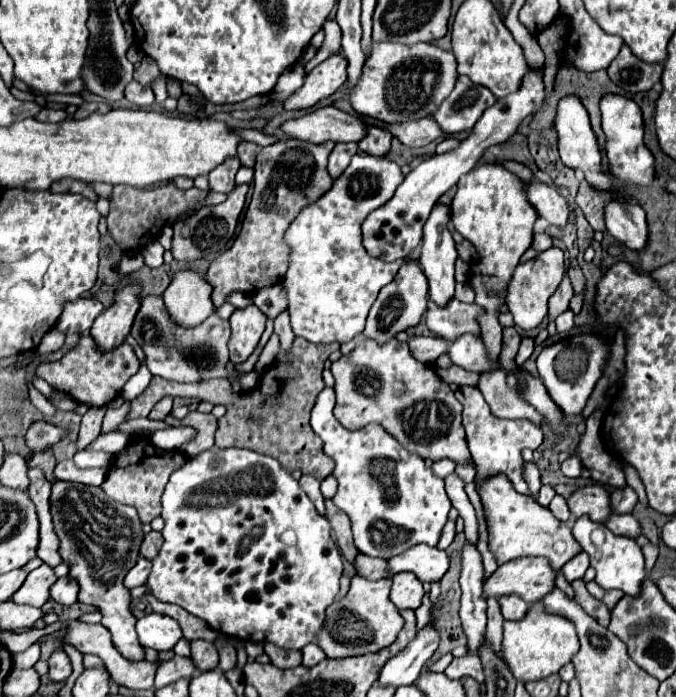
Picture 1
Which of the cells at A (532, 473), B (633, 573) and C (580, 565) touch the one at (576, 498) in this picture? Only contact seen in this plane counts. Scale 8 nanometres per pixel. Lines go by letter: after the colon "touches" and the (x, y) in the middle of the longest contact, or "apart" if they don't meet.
A: apart
B: touches (589, 518)
C: apart

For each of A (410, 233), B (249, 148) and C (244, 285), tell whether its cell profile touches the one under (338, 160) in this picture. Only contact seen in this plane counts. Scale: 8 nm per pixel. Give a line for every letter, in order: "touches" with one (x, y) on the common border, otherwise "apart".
A: apart
B: apart
C: touches (327, 163)

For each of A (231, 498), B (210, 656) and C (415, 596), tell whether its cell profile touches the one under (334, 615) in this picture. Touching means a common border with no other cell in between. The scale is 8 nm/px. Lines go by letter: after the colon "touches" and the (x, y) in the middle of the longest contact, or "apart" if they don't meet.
A: touches (325, 619)
B: apart
C: touches (389, 595)

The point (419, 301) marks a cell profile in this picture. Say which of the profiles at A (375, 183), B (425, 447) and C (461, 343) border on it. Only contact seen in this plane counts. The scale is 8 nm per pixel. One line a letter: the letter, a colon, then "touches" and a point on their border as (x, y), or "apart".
A: touches (377, 297)
B: touches (378, 342)
C: apart

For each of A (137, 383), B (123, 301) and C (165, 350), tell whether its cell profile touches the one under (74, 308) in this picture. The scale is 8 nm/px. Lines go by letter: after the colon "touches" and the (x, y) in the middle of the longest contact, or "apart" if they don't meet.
A: apart
B: touches (96, 318)
C: apart

